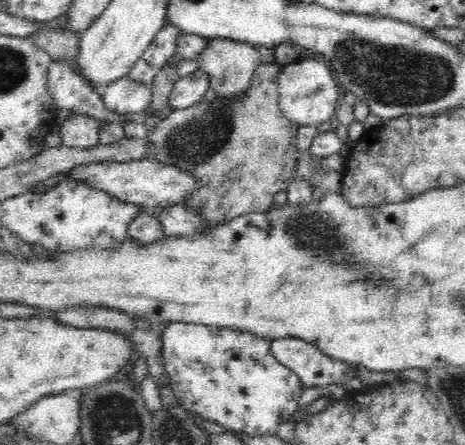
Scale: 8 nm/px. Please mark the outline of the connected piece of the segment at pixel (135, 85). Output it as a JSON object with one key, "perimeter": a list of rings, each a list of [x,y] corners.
{"perimeter":[[[128,76],[108,84],[101,95],[105,106],[117,114],[143,113],[152,101],[151,87]]]}

